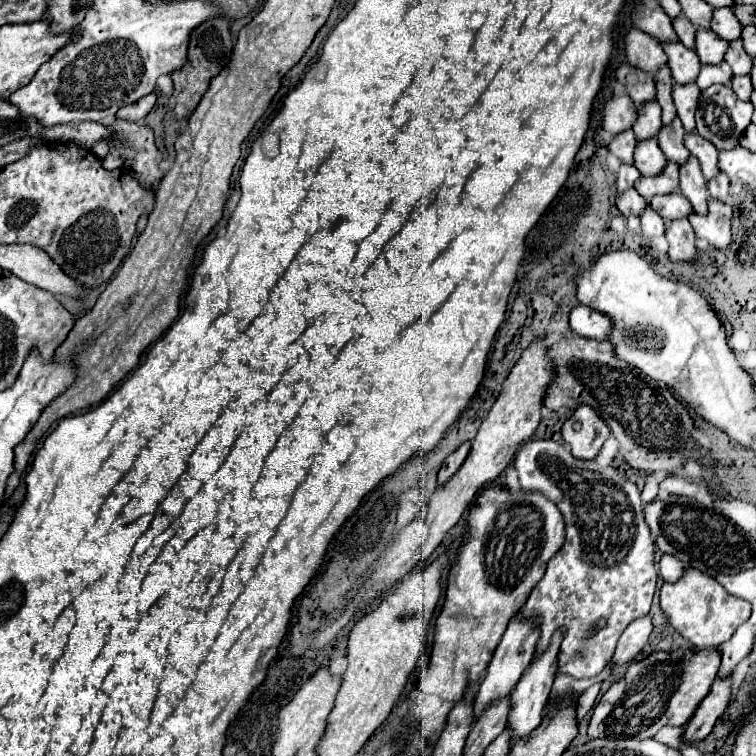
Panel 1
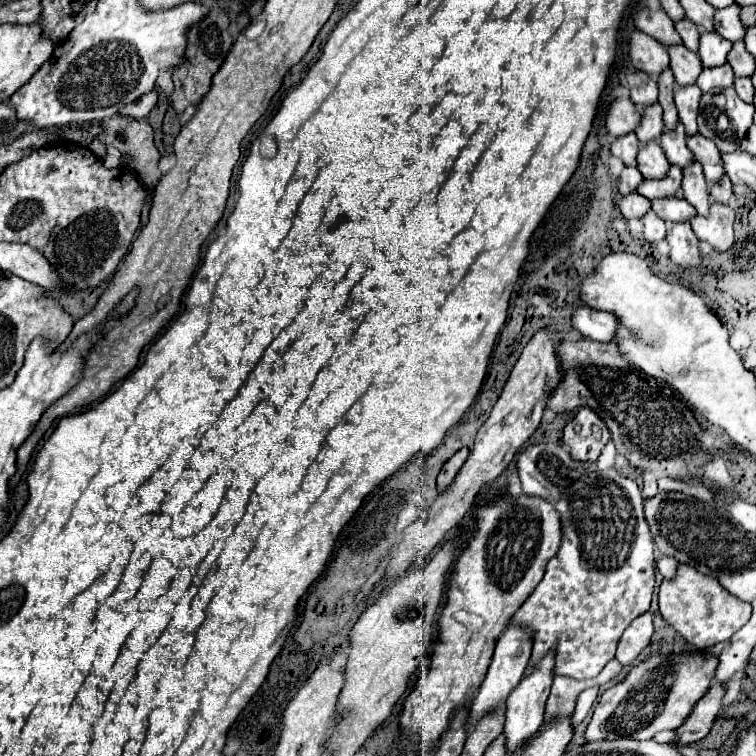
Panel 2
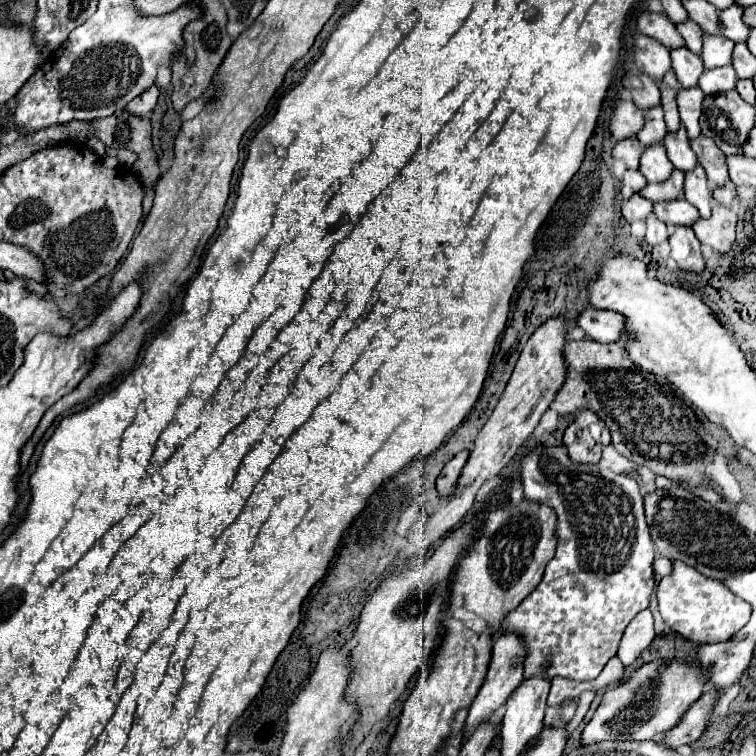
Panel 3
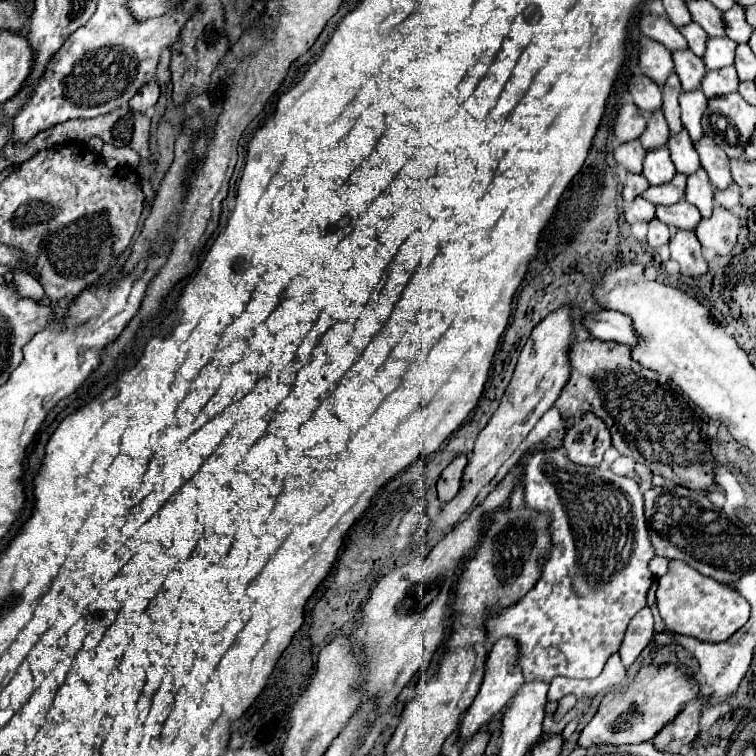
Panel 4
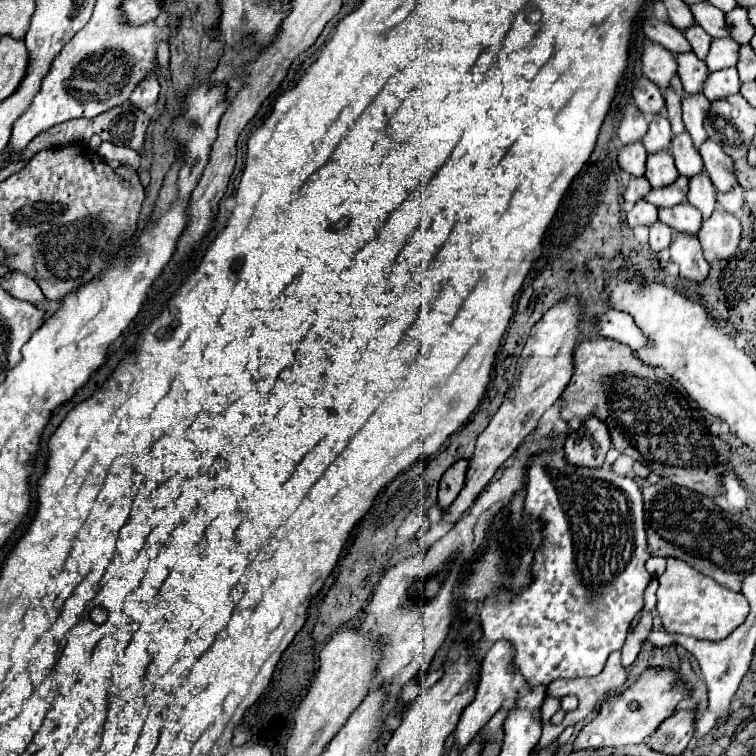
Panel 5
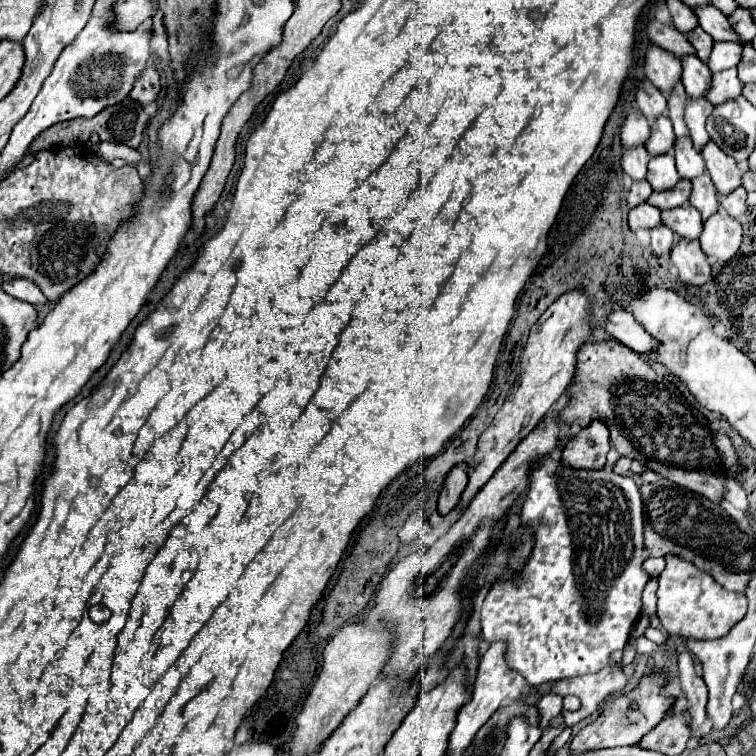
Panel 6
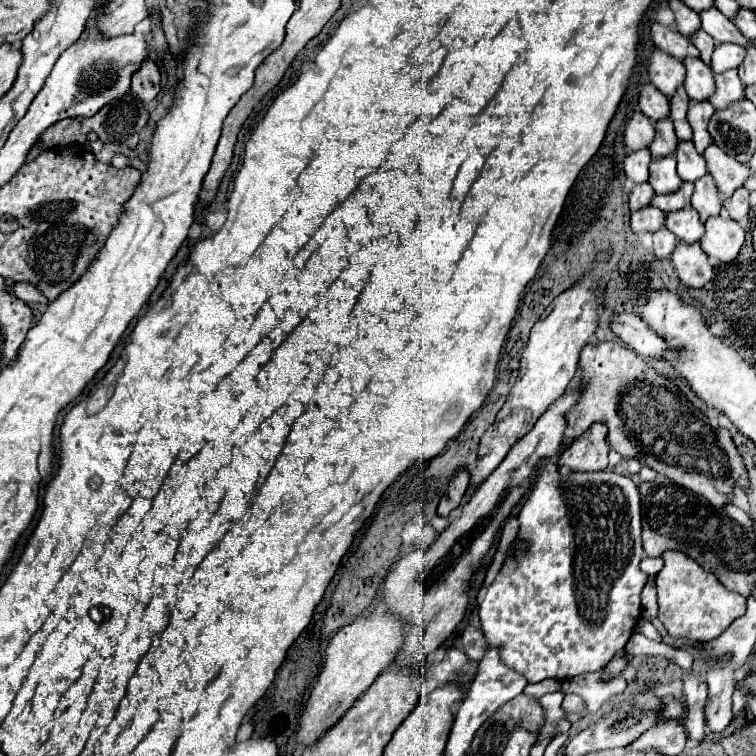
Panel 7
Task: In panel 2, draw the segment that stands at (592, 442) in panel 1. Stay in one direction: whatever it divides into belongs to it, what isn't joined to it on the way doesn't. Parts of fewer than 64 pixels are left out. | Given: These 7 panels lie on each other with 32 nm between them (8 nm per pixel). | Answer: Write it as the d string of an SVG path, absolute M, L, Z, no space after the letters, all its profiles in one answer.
M590 408L580 412L564 428L564 444L570 446L570 456L578 462L596 462L602 448L610 440L606 424Z

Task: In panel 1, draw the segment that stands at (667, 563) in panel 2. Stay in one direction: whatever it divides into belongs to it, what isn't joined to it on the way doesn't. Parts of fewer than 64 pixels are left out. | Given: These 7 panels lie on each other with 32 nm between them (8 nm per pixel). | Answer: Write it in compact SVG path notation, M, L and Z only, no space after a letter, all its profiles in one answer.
M662 556L660 558L660 576L666 580L666 582L674 582L676 578L680 578L680 572L686 568L688 564L672 558L672 556Z

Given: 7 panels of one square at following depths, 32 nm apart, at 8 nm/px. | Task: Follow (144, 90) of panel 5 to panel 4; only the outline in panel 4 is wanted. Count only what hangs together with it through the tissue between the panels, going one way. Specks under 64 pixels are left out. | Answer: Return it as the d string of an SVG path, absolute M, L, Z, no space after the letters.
M150 80L148 84L144 84L140 88L140 92L136 92L130 100L130 108L138 110L138 112L146 112L150 106L156 104L158 100L158 94L160 94L160 86L156 80Z

